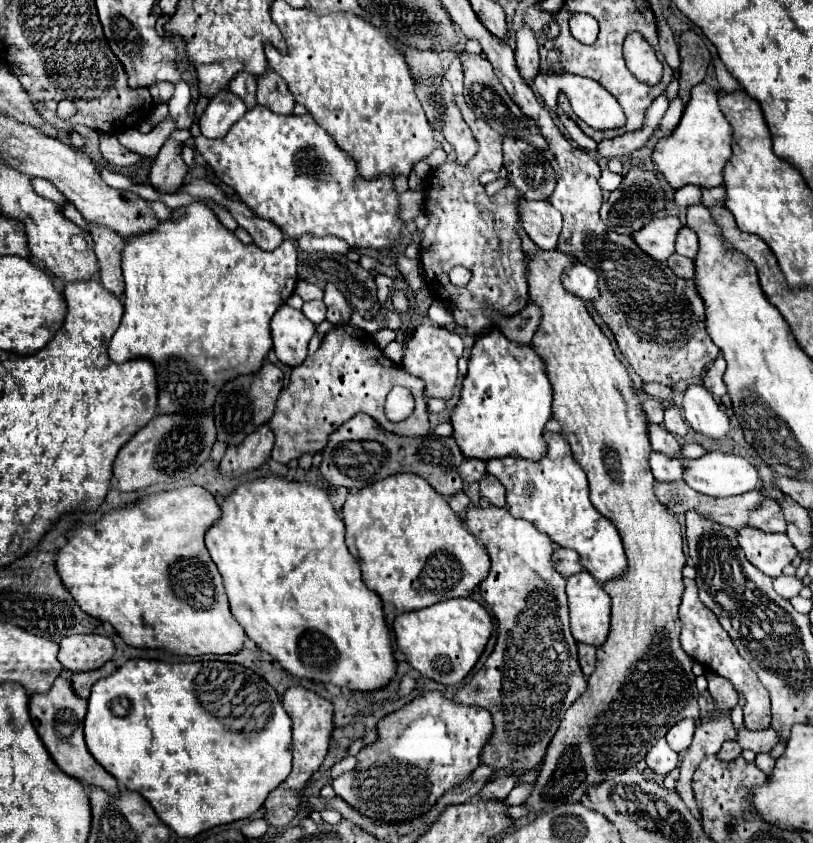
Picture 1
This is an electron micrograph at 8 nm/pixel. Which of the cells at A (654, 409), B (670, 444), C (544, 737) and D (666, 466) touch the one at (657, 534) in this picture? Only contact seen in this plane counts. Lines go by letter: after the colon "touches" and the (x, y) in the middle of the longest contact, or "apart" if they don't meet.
A: touches (644, 412)
B: touches (648, 437)
C: touches (563, 718)
D: touches (649, 466)

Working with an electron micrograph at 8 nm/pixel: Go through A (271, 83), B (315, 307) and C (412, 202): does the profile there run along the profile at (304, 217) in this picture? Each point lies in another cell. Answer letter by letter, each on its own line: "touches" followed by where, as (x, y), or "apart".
A: touches (273, 111)
B: apart
C: touches (398, 210)

